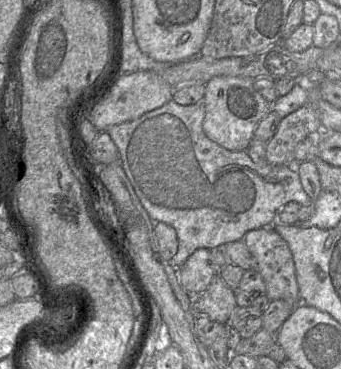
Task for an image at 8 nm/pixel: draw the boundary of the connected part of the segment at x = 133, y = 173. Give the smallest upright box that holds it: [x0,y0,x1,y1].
[106,100,314,268]

